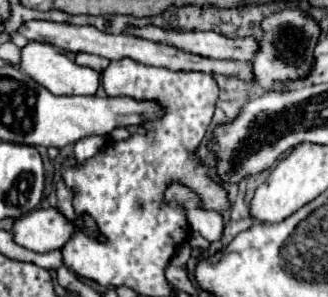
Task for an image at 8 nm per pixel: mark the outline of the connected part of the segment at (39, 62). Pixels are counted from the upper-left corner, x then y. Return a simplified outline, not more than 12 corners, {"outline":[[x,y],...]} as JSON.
{"outline":[[43,41],[21,47],[19,67],[55,95],[95,95],[97,71]]}

